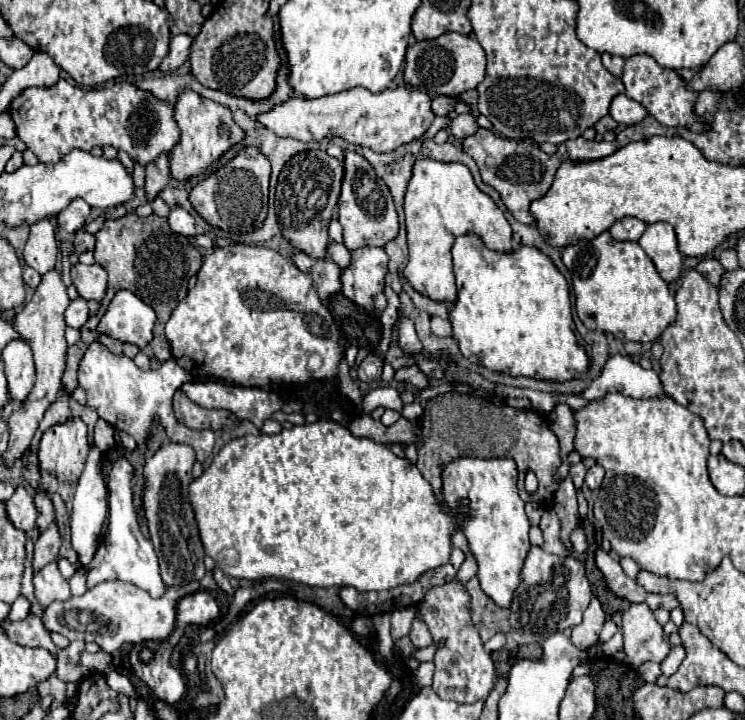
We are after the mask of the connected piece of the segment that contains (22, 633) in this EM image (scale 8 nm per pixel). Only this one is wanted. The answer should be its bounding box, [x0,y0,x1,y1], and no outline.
[2,619,58,653]

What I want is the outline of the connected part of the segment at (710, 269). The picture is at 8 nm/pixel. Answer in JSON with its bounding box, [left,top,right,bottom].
[696,259,726,287]

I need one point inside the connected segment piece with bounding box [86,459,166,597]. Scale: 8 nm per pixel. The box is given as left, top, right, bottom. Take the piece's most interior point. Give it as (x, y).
(125, 554)

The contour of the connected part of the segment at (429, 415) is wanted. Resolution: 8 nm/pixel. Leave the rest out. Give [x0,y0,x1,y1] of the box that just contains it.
[416,391,562,507]

